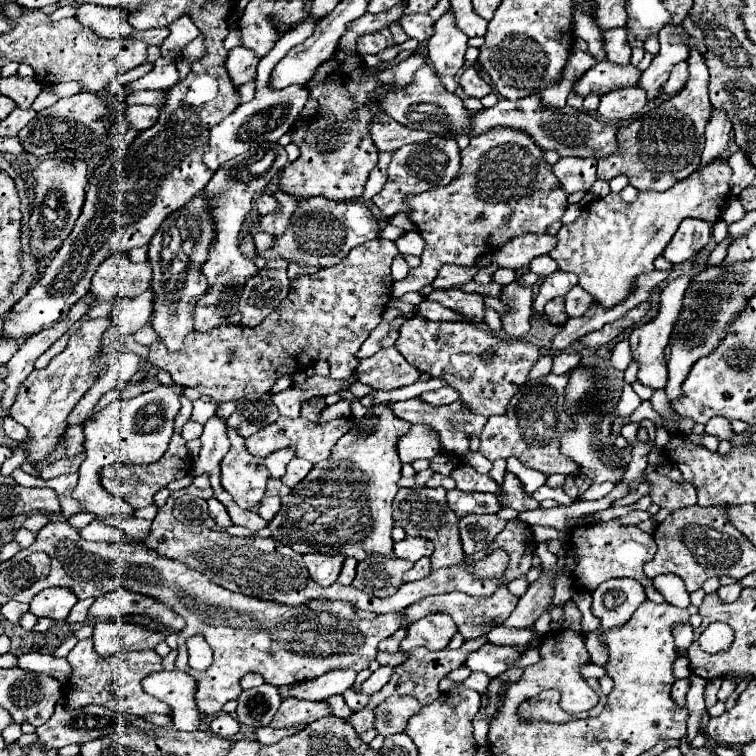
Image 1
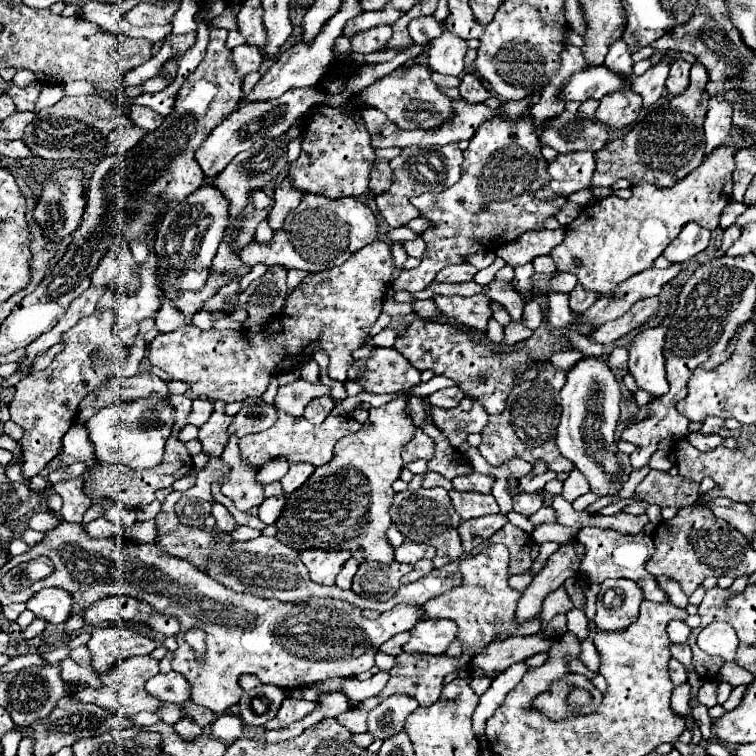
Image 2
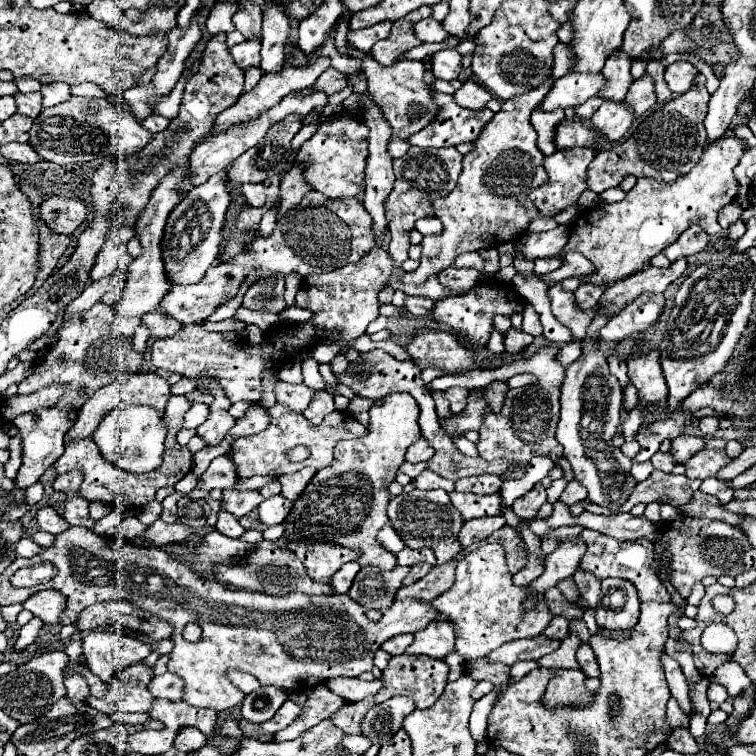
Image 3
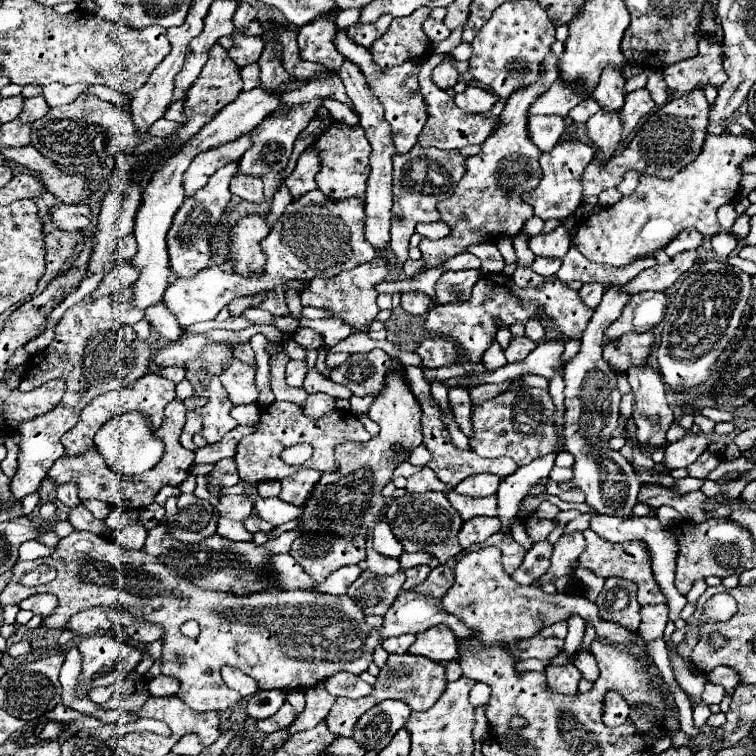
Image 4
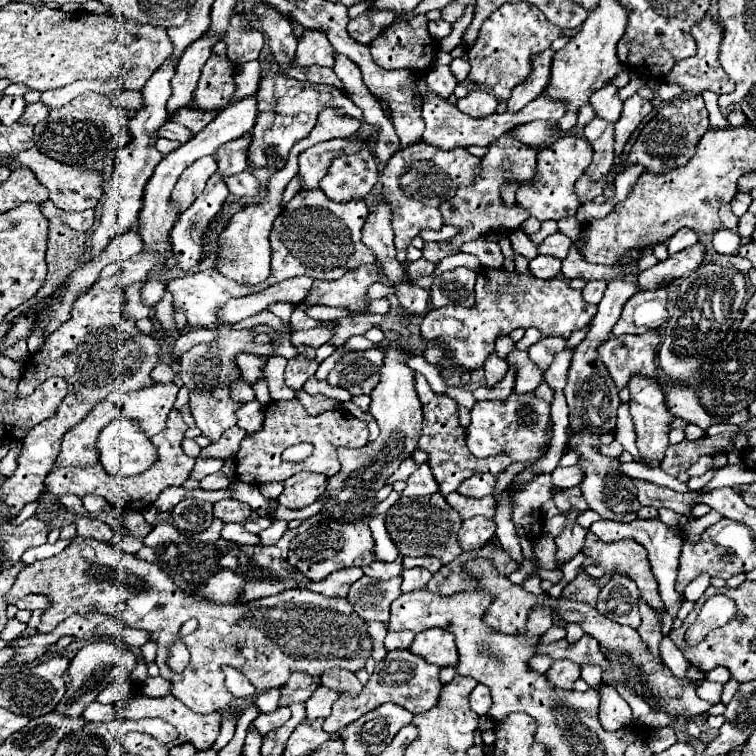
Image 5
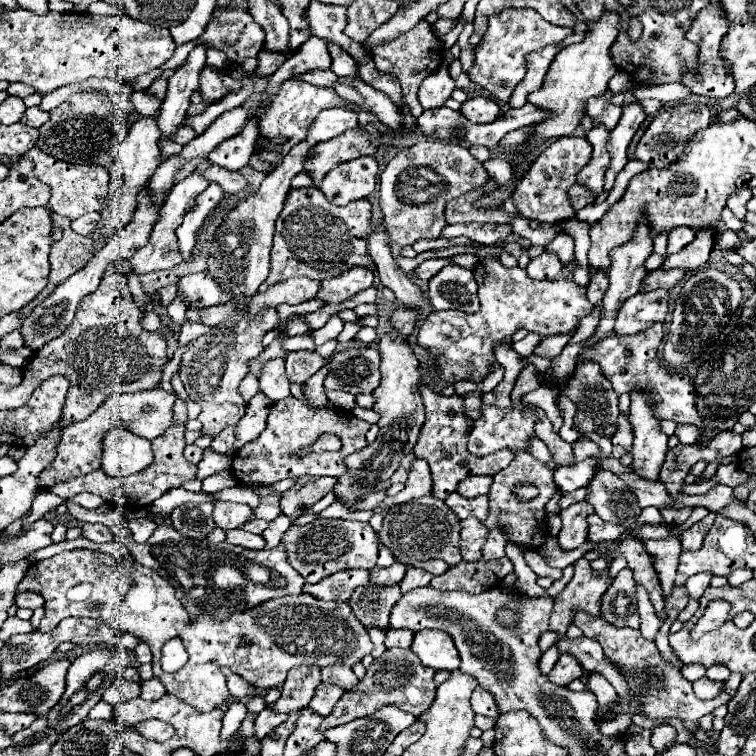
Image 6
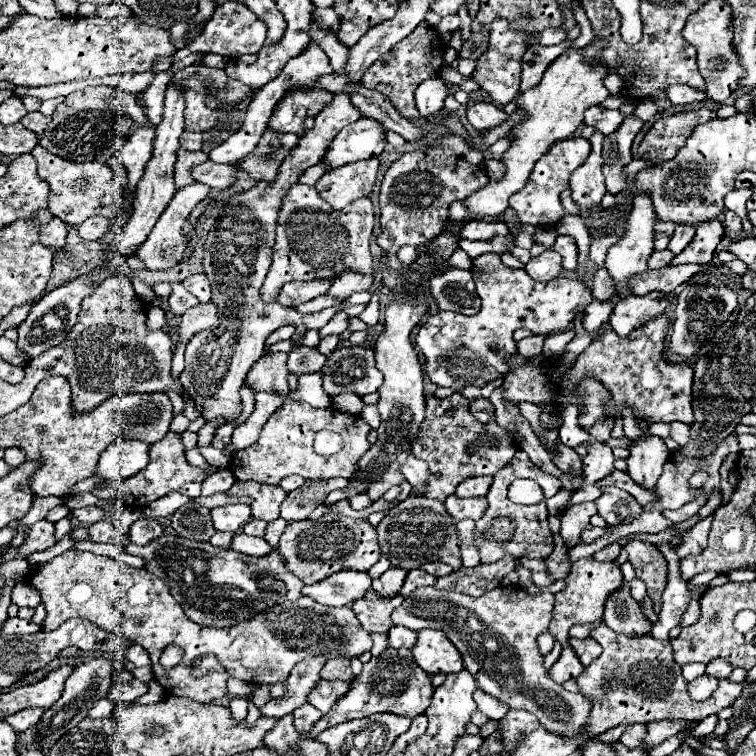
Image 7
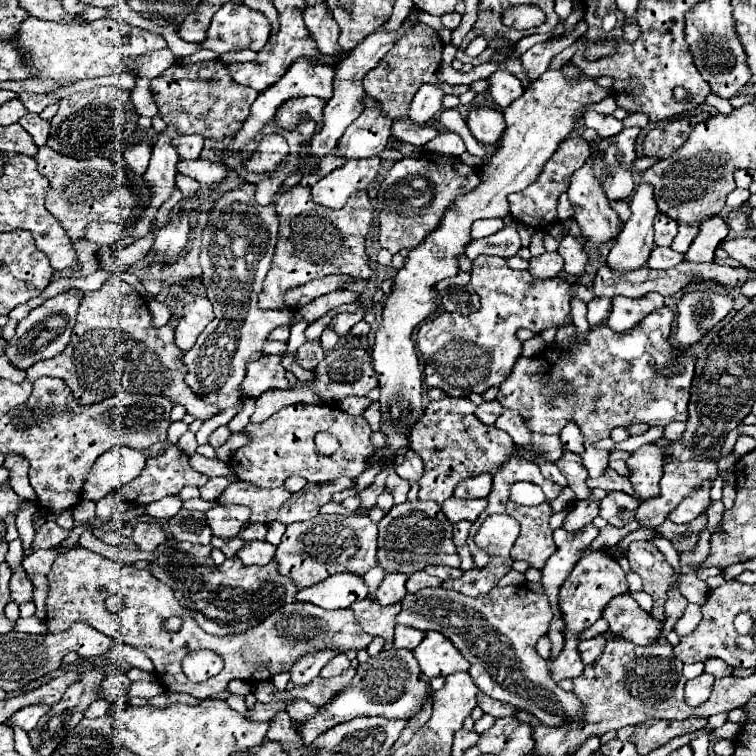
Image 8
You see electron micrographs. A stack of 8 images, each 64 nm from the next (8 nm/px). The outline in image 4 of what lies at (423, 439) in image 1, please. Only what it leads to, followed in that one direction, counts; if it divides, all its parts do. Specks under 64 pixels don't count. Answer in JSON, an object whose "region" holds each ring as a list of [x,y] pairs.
{"region":[[[420,444],[420,446],[416,446],[412,452],[410,452],[410,464],[416,464],[416,466],[424,466],[424,464],[428,464],[430,462],[430,456],[432,456],[432,452],[424,446],[424,444]]]}

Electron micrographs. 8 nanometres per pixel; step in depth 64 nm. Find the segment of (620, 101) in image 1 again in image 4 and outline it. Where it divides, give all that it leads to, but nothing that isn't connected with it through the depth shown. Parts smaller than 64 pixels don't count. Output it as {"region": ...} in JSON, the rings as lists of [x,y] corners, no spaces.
{"region":[[[598,110],[586,122],[586,134],[596,144],[598,152],[600,152],[600,154],[596,154],[598,160],[604,160],[604,158],[612,156],[612,152],[618,148],[620,136],[622,136],[620,112]]]}

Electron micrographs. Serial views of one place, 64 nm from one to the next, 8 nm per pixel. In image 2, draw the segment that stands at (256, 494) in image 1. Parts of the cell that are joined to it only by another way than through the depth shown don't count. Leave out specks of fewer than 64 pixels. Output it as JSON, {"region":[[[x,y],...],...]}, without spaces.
{"region":[[[230,436],[222,460],[226,466],[230,466],[226,480],[222,482],[222,494],[226,494],[236,504],[236,508],[244,512],[260,506],[264,500],[264,484],[256,480],[258,468],[252,468],[240,456],[238,436]]]}

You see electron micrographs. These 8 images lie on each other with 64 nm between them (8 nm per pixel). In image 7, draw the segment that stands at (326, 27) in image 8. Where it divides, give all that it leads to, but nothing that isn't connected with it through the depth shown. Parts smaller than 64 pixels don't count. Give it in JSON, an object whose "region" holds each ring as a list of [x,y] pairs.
{"region":[[[310,24],[310,32],[312,32],[312,40],[320,42],[320,48],[324,48],[324,52],[328,54],[334,72],[336,74],[346,74],[348,48],[344,44],[340,44],[336,40],[336,36],[328,36],[328,32],[320,32],[320,28],[316,28],[316,24]]]}

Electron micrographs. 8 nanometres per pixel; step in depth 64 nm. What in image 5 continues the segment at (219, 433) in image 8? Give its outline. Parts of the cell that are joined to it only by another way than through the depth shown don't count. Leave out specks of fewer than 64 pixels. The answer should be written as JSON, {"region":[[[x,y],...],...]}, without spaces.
{"region":[[[238,426],[230,428],[228,432],[224,432],[224,436],[218,442],[211,443],[210,446],[200,450],[198,458],[218,458],[218,460],[228,460],[234,458],[240,446],[240,440],[246,436],[246,432]]]}

